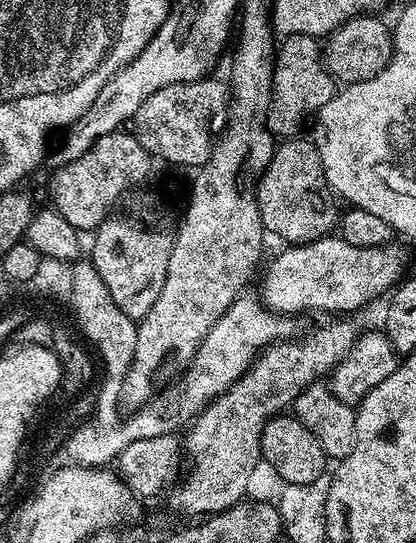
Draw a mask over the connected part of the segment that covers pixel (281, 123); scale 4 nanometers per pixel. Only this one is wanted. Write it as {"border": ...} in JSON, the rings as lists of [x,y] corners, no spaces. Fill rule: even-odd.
{"border":[[[306,34],[291,35],[275,50],[273,99],[269,105],[269,115],[265,118],[265,126],[281,140],[300,135],[301,125],[308,118],[310,121],[323,108],[323,104],[327,104],[327,100],[337,94],[338,89],[338,83],[325,67],[322,43]]]}

